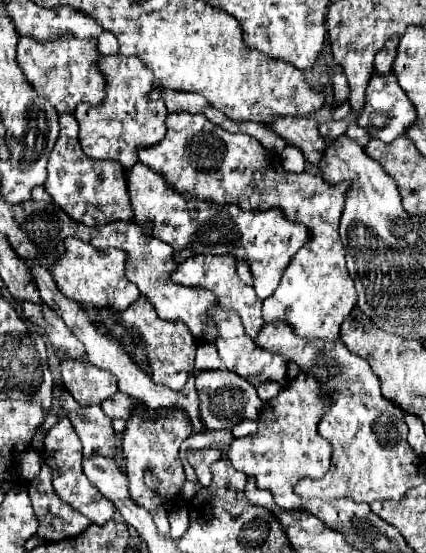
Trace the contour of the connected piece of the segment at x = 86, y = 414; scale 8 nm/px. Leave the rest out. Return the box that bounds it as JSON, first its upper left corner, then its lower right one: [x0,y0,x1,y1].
[61,390,117,458]

